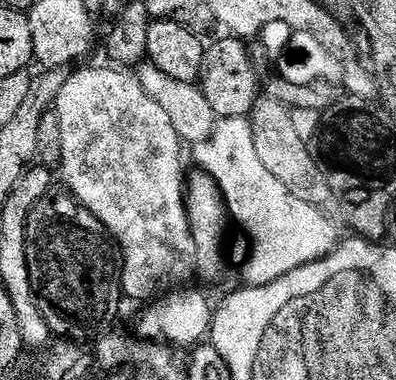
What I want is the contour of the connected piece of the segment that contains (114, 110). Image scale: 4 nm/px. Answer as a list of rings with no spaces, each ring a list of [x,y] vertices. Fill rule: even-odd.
[[[120,67],[110,68],[114,69],[77,68],[69,72],[62,91],[56,97],[54,111],[58,115],[58,127],[62,127],[59,172],[64,173],[63,184],[67,192],[104,224],[118,246],[122,258],[120,283],[123,296],[127,300],[129,297],[132,301],[148,303],[169,290],[187,286],[191,282],[188,280],[198,272],[186,204],[186,149],[169,116],[140,86],[137,74]]]

